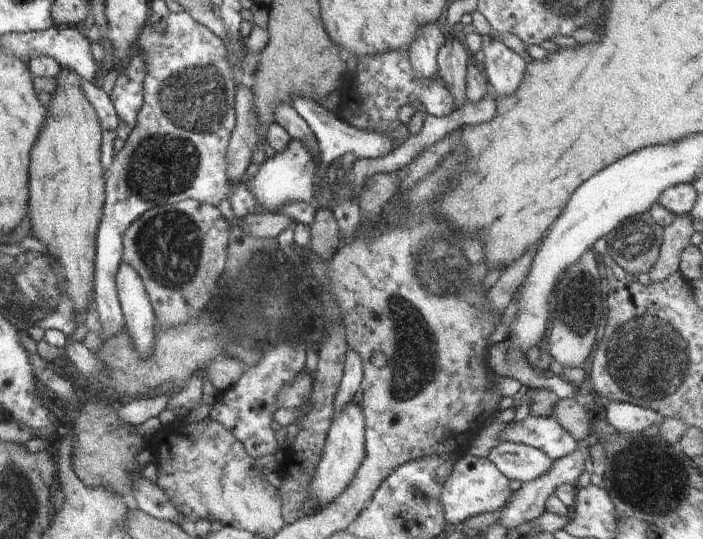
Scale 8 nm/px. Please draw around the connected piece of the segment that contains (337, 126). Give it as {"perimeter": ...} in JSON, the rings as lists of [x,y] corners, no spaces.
{"perimeter":[[[302,96],[292,98],[290,106],[306,121],[319,146],[321,168],[312,177],[313,189],[316,189],[320,184],[323,171],[326,171],[332,163],[344,154],[354,154],[358,159],[380,158],[393,150],[390,138],[386,138],[374,130],[372,132],[370,130],[356,130],[354,126],[344,122],[344,119],[341,119],[335,112],[324,109],[312,98],[302,98]]]}

